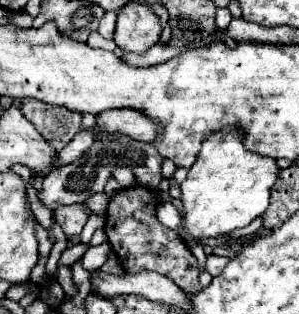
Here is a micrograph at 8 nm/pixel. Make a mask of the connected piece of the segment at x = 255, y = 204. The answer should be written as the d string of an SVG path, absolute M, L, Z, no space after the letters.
M219 129L203 141L203 147L189 169L187 179L181 183L183 193L183 223L193 239L229 235L233 229L249 225L261 217L269 207L269 195L279 181L277 161L259 157L245 149L243 129Z

